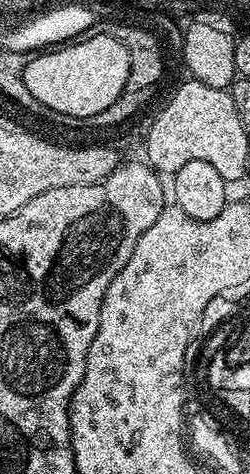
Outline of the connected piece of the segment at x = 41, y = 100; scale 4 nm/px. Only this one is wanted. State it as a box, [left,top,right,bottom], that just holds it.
[22,32,128,119]

